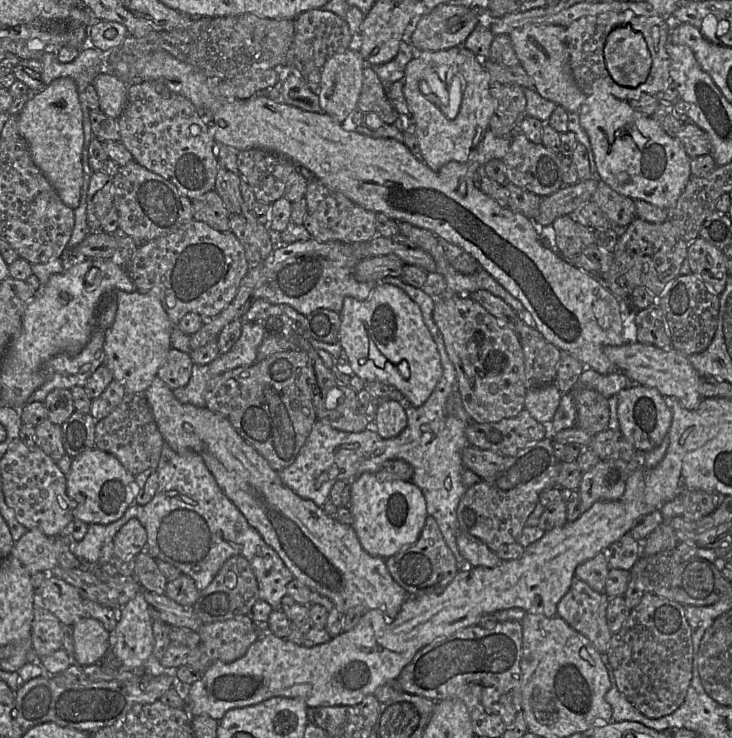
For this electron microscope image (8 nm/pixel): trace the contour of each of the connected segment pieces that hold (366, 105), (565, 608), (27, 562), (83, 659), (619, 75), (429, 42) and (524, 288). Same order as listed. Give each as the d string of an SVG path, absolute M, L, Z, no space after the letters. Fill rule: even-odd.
M366 66L363 70L363 85L357 108L365 113L376 113L385 124L394 124L403 131L403 121L393 108L379 77L371 66Z
M574 577L569 590L557 604L557 616L585 636L600 654L606 653L612 636L606 617L608 600L605 593L593 590L586 582Z
M39 529L27 530L15 542L11 554L21 562L30 575L37 572L50 574L58 563L54 538L46 536Z
M88 616L80 619L72 627L76 664L99 664L111 650L110 632L101 622Z
M616 27L608 35L604 58L612 79L620 85L643 84L652 66L651 54L643 35L631 27Z
M461 3L441 4L415 20L415 28L409 42L418 52L446 50L462 46L475 27L484 21L485 13L483 12L477 7L465 6Z
M165 51L145 57L140 81L161 81L173 92L189 99L196 107L211 112L214 121L214 140L218 146L236 151L261 149L293 161L307 181L317 178L329 189L341 193L356 205L384 214L395 222L408 222L426 229L451 244L463 249L480 268L489 273L531 314L535 329L551 344L579 360L586 368L600 374L617 369L604 353L605 346L625 344L622 303L596 277L570 264L548 245L548 234L541 235L538 224L523 214L500 205L478 186L481 166L492 159L503 159L511 145L511 137L496 136L488 129L471 152L467 162L452 161L438 172L420 162L401 142L389 138L373 138L356 131L345 130L341 123L325 113L311 113L277 103L264 96L244 100L227 99L218 91L218 79L208 77L196 67L177 60Z

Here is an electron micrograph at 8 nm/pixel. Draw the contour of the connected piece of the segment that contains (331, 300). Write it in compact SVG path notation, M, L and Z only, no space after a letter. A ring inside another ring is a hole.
M312 238L276 246L267 259L251 265L232 302L217 316L204 319L202 328L191 335L191 351L217 341L222 329L230 322L240 319L257 299L288 305L305 317L318 309L328 309L340 314L346 297L366 300L375 283L359 282L355 279L353 271L361 259L354 255L354 248L352 244L320 242Z

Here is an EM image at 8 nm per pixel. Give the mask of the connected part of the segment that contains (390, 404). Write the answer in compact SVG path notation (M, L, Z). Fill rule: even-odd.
M380 401L372 427L384 439L398 436L407 426L405 408L397 401Z

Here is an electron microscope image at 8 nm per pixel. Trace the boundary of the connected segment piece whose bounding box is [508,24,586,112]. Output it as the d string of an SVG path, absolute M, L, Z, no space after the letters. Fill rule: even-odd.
M529 24L513 29L508 35L520 65L535 84L534 89L567 111L578 112L586 96L576 84L570 70L565 27L554 24Z

